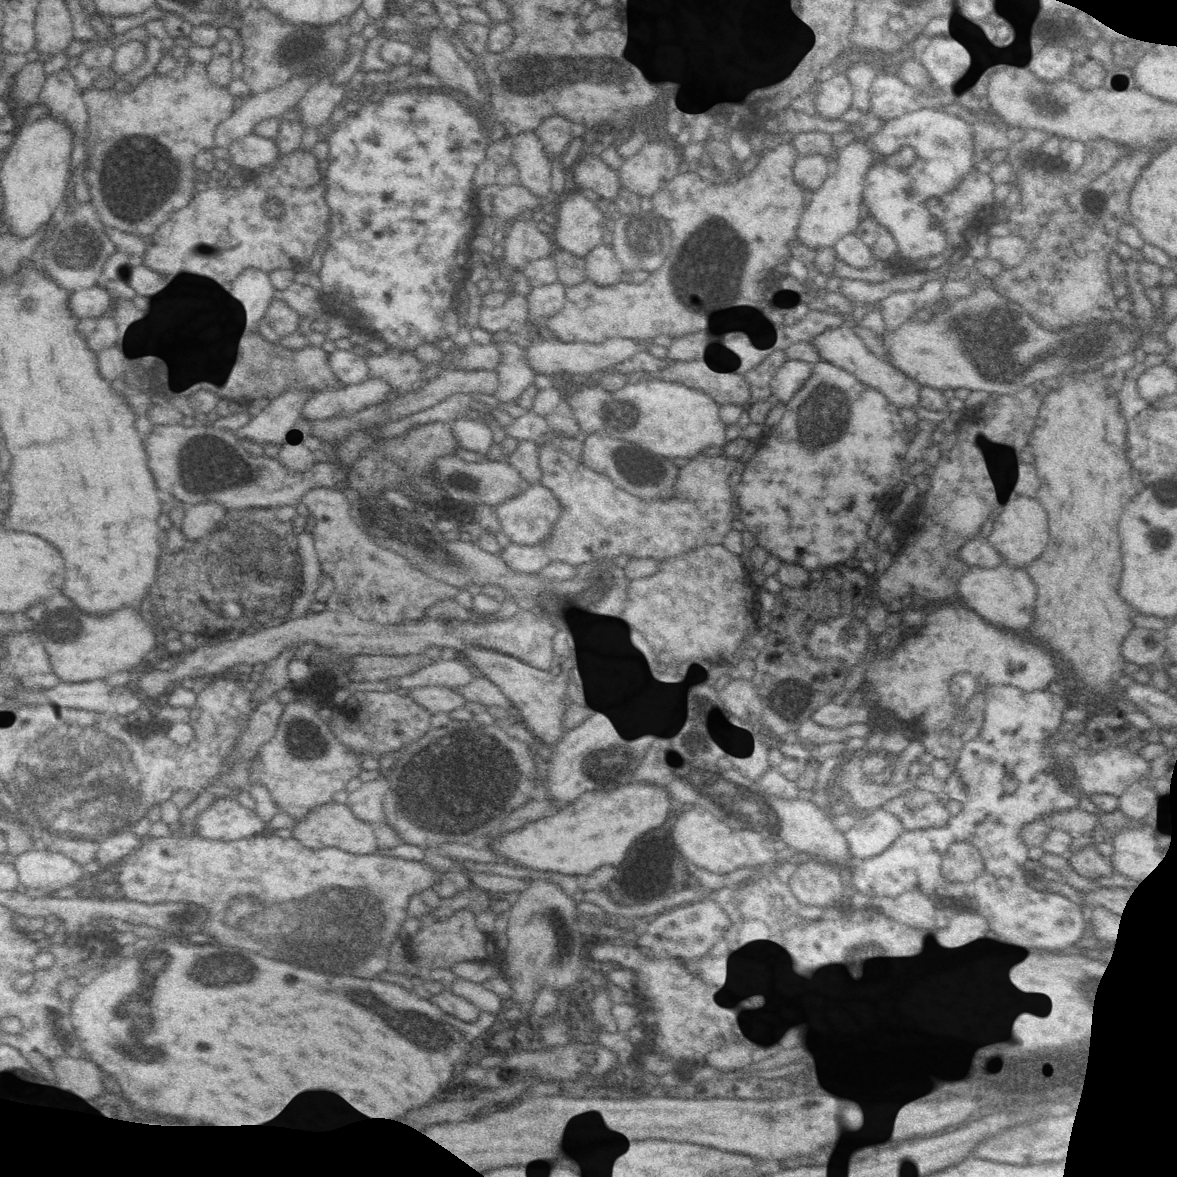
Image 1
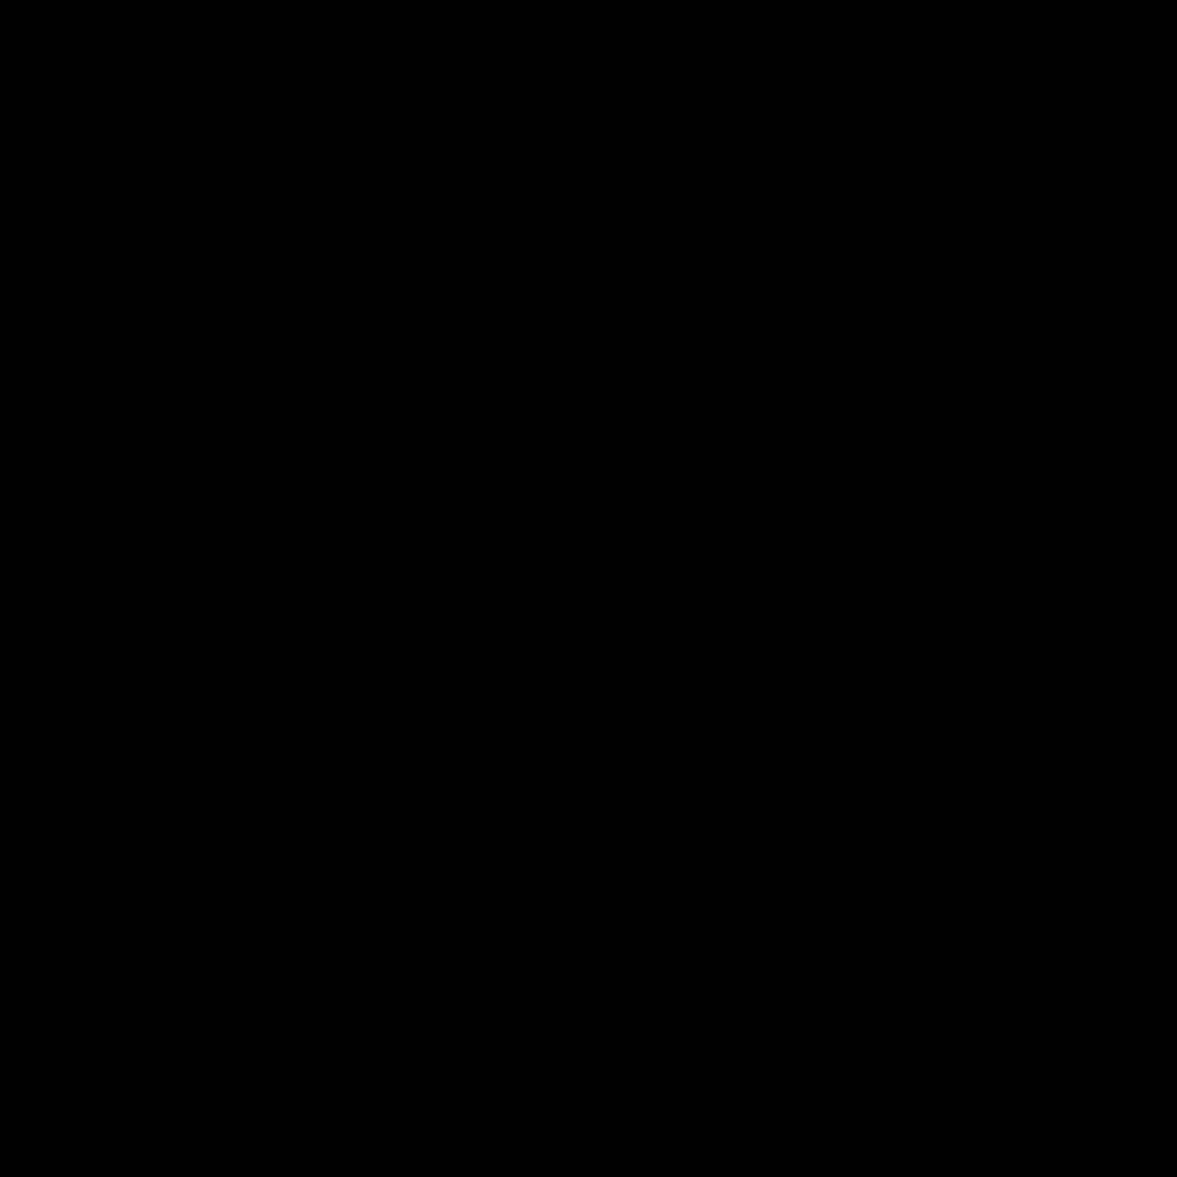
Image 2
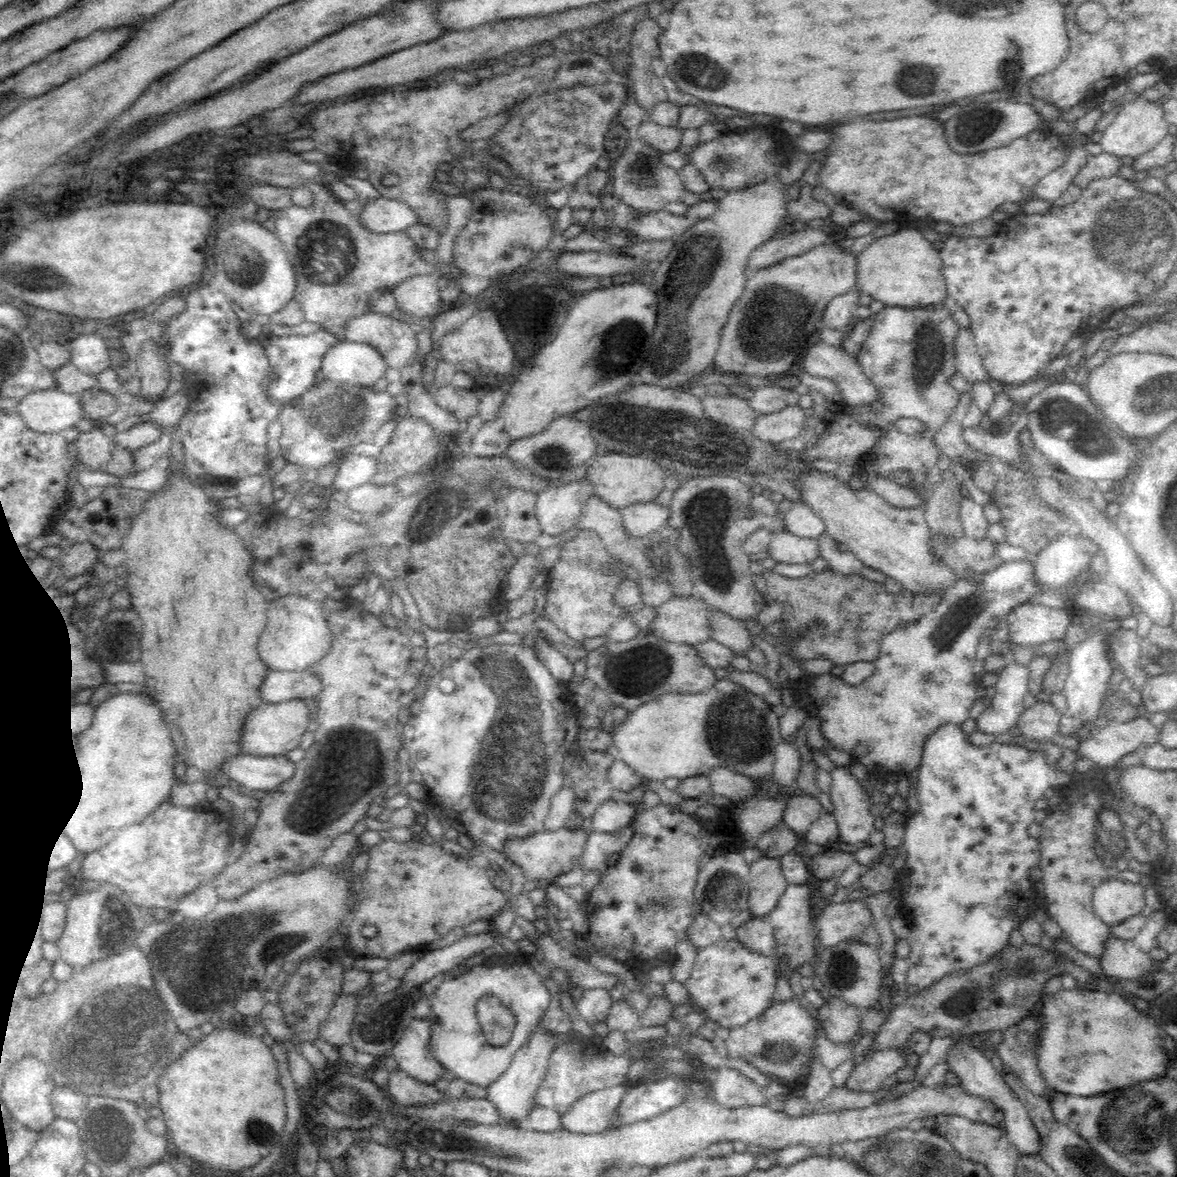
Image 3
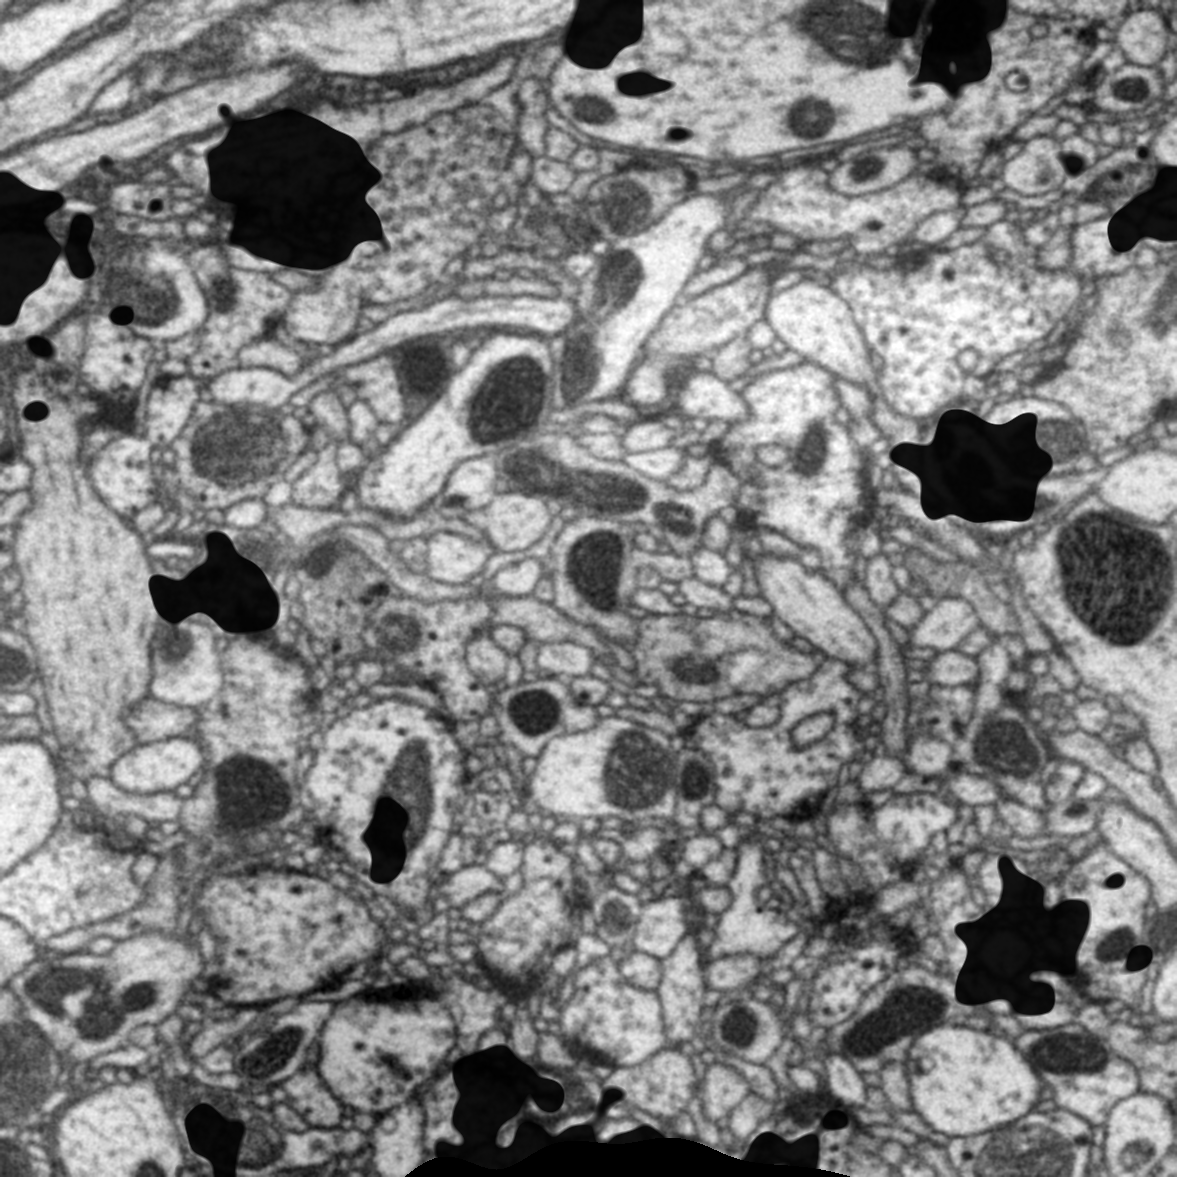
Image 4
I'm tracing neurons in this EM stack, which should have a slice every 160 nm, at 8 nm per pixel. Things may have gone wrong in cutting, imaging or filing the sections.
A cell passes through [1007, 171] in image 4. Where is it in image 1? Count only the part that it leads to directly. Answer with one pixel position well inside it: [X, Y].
[39, 869]

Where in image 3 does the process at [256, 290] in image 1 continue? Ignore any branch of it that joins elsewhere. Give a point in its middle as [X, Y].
[1089, 672]

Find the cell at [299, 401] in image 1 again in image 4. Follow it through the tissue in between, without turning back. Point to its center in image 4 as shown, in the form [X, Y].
[883, 771]

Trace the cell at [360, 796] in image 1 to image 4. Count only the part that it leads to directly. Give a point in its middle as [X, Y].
[732, 361]

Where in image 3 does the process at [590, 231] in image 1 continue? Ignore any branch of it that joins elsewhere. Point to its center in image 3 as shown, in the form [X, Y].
[790, 918]

